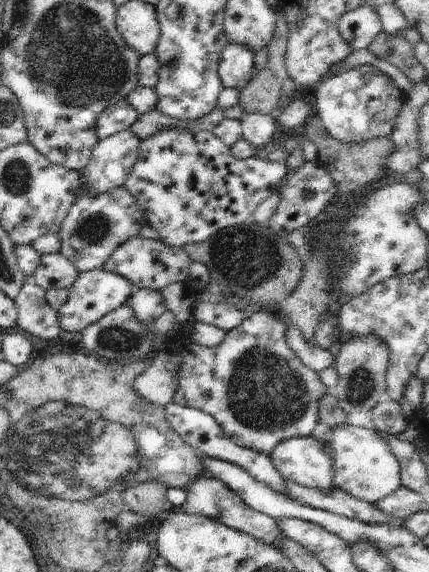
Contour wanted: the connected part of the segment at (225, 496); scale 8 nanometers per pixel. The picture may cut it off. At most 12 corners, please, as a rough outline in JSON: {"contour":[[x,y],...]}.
{"contour":[[205,472],[184,490],[183,512],[282,547],[276,520]]}

